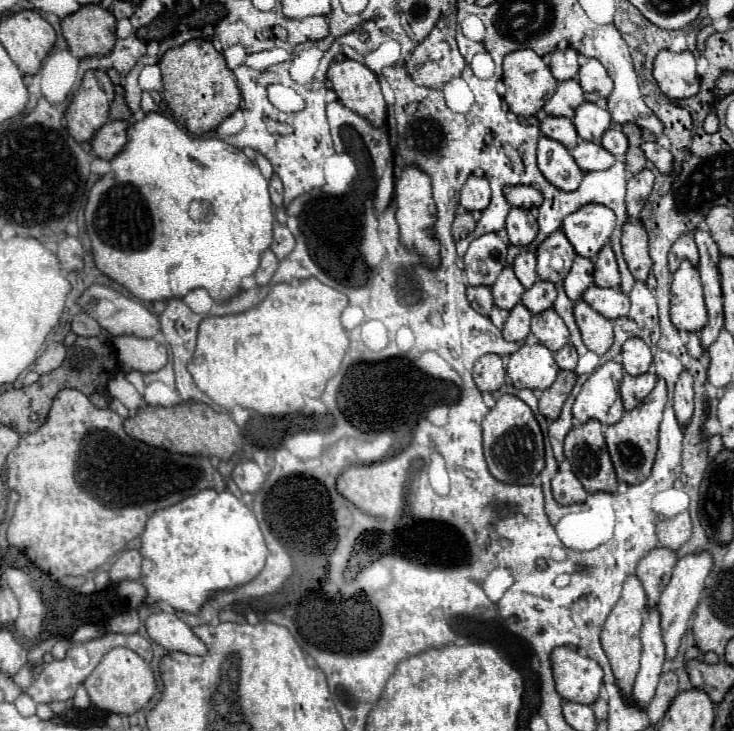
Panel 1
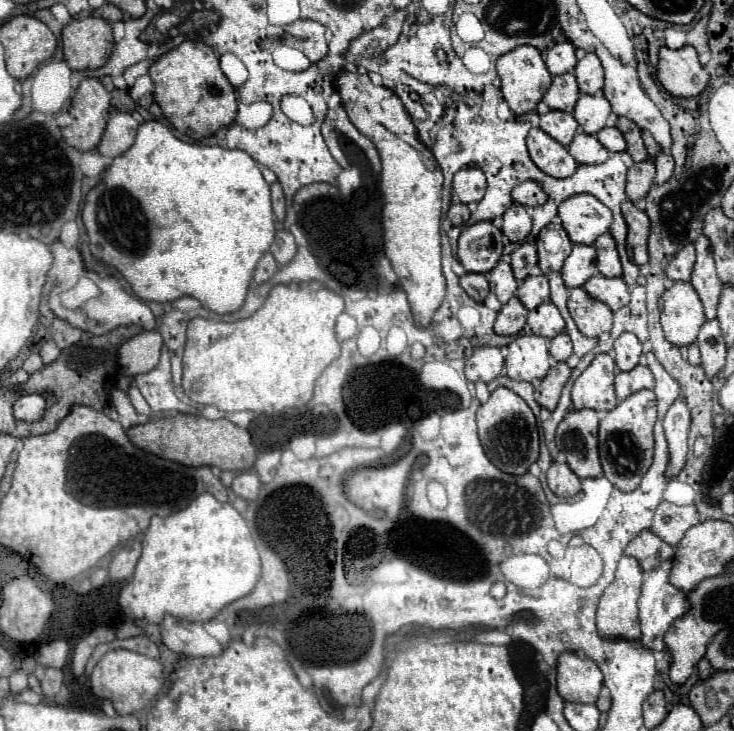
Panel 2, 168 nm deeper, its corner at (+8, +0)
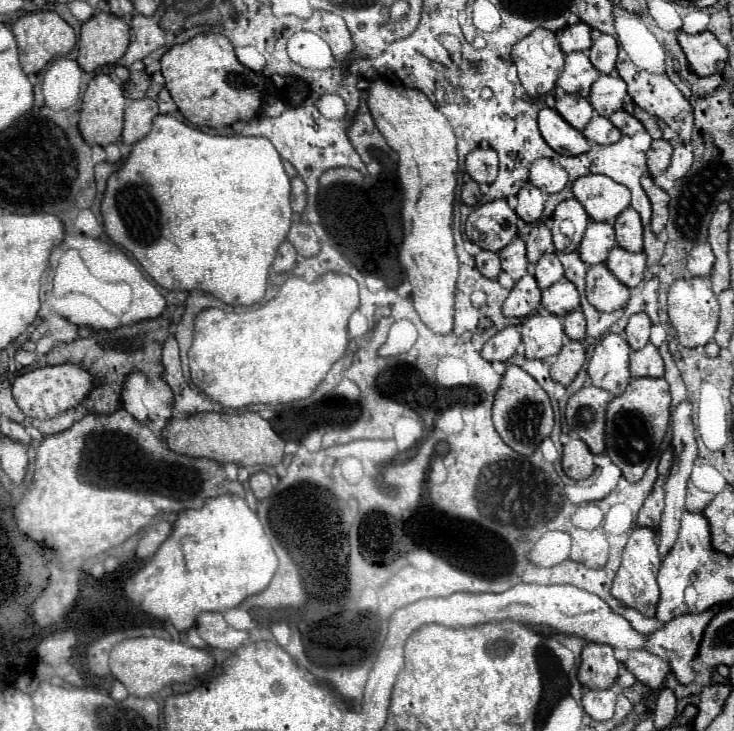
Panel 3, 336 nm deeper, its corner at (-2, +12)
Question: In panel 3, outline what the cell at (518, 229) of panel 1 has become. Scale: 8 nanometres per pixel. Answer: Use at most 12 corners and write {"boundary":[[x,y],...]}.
{"boundary":[[527,182],[517,194],[521,220],[541,218],[545,192]]}

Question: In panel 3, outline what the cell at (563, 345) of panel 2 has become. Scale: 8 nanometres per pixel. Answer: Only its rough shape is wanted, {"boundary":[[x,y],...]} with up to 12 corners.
{"boundary":[[581,308],[563,318],[571,340],[585,338],[585,316]]}

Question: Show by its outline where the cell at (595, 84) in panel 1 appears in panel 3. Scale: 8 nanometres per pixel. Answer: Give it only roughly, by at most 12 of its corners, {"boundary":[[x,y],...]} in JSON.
{"boundary":[[601,34],[589,48],[591,64],[611,74],[617,60],[617,40]]}

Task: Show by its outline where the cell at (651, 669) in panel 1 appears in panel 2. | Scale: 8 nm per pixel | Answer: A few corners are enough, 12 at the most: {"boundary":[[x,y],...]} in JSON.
{"boundary":[[671,562],[645,574],[641,644],[661,652],[671,622],[689,610],[669,584]]}

